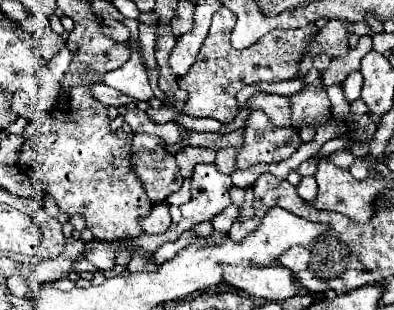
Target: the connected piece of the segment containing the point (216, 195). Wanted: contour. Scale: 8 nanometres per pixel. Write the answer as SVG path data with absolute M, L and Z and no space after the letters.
M196 164L194 172L192 172L192 186L190 186L190 202L182 204L180 210L182 210L182 218L178 224L172 224L166 232L162 234L146 234L142 232L140 238L136 240L124 240L124 244L118 244L118 248L136 248L136 250L142 250L146 254L152 254L158 246L162 246L164 242L174 242L182 236L182 232L190 230L192 226L200 224L200 222L210 222L218 212L222 212L226 206L230 206L230 194L228 194L228 188L232 186L232 180L228 174L222 174L216 170L214 164Z

